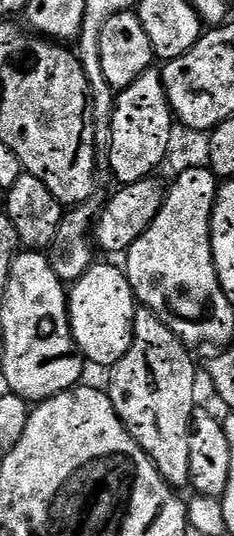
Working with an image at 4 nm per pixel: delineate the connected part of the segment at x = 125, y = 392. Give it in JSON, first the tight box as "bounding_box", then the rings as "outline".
{"bounding_box":[105,306,197,490],"outline":[[[142,306],[136,307],[133,322],[133,338],[129,350],[125,350],[125,358],[111,365],[111,385],[105,388],[113,402],[113,410],[119,416],[134,440],[143,448],[144,454],[157,466],[165,483],[176,490],[186,489],[191,483],[189,474],[189,438],[191,437],[191,417],[197,411],[195,405],[195,364],[191,361],[188,345],[184,344],[153,310]]]}

